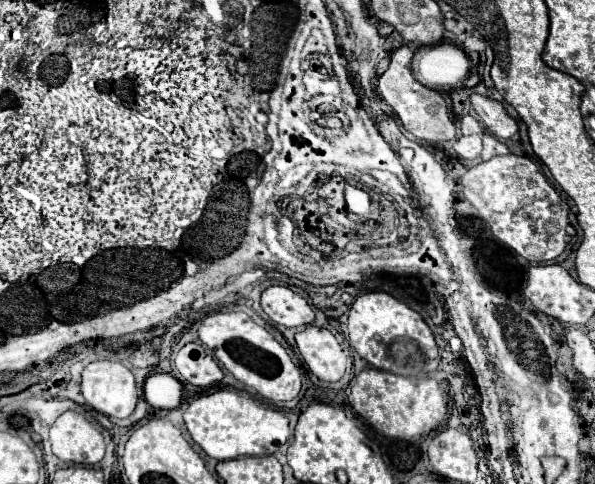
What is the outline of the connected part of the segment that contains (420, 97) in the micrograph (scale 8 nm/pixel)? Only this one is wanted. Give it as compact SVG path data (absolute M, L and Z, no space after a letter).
M408 45L394 51L390 67L378 79L378 93L394 109L394 113L400 117L404 129L410 131L414 137L418 137L422 141L428 141L428 143L440 143L440 141L454 139L456 137L456 127L450 121L446 101L442 99L442 95L438 91L434 91L430 87L424 87L422 83L418 83L412 77L412 71L410 71L412 55L414 53L408 49Z

